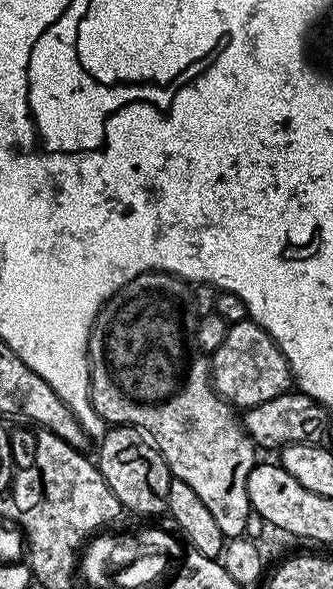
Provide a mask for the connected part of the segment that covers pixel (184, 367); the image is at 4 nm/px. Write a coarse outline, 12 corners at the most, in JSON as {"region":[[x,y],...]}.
{"region":[[135,276],[89,331],[89,401],[140,426],[219,532],[259,461],[190,283]]}

